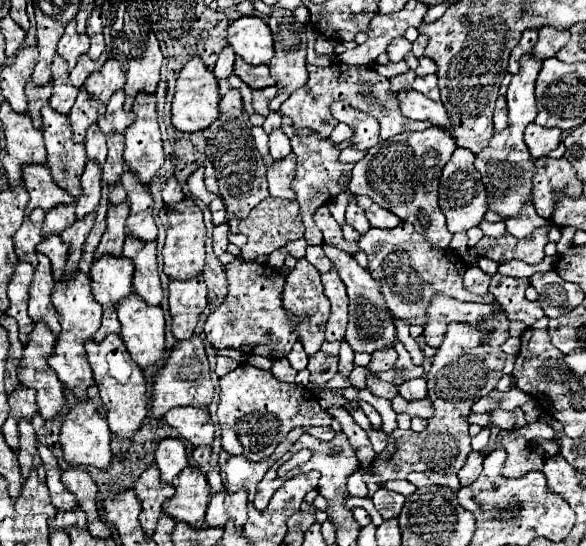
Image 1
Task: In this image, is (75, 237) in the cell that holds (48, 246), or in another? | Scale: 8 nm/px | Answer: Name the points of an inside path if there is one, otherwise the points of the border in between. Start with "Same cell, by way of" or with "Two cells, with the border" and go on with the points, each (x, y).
Two cells, with the border (60, 235), (61, 240), (69, 244), (69, 251), (67, 256), (67, 264), (65, 264), (64, 277)

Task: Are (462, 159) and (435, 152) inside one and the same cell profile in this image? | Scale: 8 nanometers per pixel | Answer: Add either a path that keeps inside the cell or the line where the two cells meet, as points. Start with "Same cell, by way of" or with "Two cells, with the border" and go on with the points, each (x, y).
Two cells, with the border (454, 234), (449, 232), (446, 225), (446, 216), (439, 206), (438, 187), (443, 168), (458, 147)

